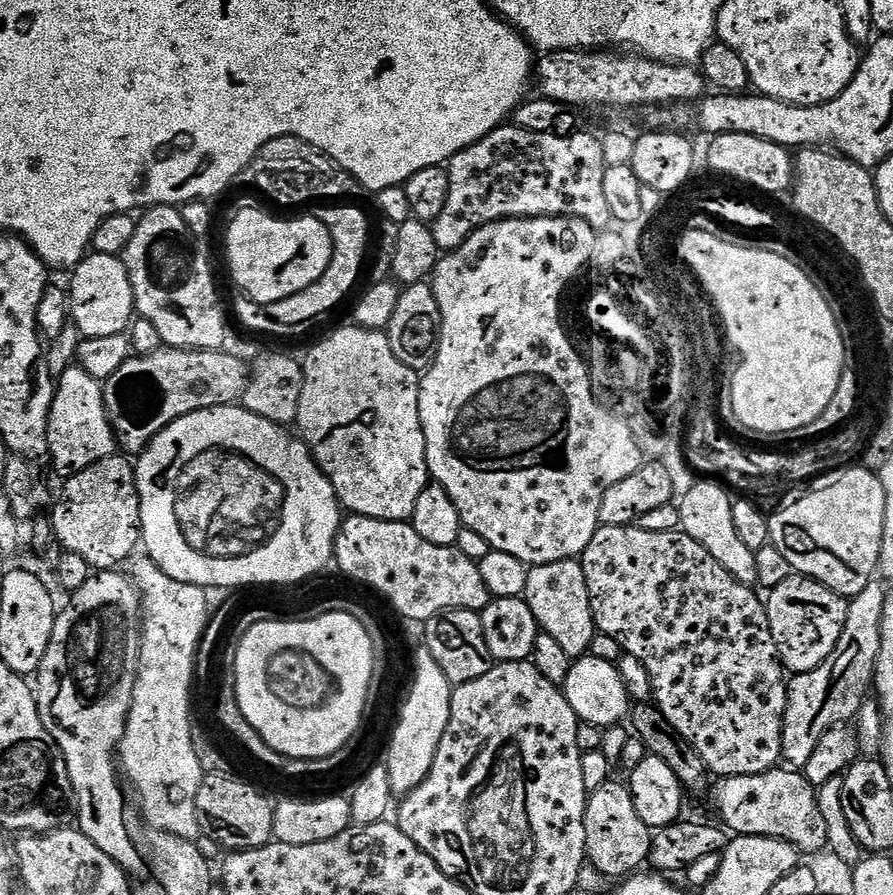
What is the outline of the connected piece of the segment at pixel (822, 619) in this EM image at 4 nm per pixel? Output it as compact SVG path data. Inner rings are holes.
M610 526L609 528L600 527L594 534L590 546L586 546L582 557L584 573L586 574L586 590L590 590L590 610L594 614L597 632L610 634L619 642L621 649L627 655L638 658L642 666L650 674L652 683L652 699L660 713L698 750L702 762L708 767L709 773L720 775L720 778L729 776L749 776L750 774L762 774L770 769L777 767L781 763L782 757L782 730L784 729L784 711L788 705L788 680L784 676L784 668L780 665L780 660L789 668L789 673L799 674L809 672L826 658L838 646L838 638L842 638L842 630L846 626L846 614L848 613L848 600L838 595L834 590L830 590L825 584L819 584L816 580L811 580L809 576L793 574L782 582L782 586L771 589L768 596L768 612L764 609L762 601L756 597L757 589L755 587L738 582L734 574L726 570L694 538L690 538L682 530L679 532L667 532L666 534L650 534L650 530L642 530L638 526Z

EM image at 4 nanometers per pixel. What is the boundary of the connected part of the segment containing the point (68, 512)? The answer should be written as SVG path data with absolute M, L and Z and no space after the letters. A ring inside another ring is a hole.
M113 454L102 458L98 462L94 462L86 470L82 470L78 474L67 477L63 481L64 489L60 492L60 497L56 500L56 505L52 508L52 513L50 513L50 519L52 521L52 535L54 537L55 543L63 549L65 552L73 552L78 554L81 558L86 558L86 562L94 570L116 570L121 567L120 563L131 554L135 548L138 548L138 545L141 543L142 537L140 534L140 495L136 489L136 470L133 464L133 461L129 459L127 455L124 454Z

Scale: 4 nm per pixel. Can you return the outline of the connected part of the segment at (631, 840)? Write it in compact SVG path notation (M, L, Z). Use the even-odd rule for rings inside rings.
M609 782L598 786L588 797L586 806L586 850L587 863L592 864L607 878L627 878L643 869L652 855L653 829L638 818L634 810L632 789L627 783Z

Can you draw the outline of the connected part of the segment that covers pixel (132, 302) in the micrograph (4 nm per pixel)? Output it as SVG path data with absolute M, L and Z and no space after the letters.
M92 252L76 265L71 276L70 320L78 326L81 337L110 338L110 334L129 331L136 312L136 299L130 286L130 274L126 274L120 256Z

